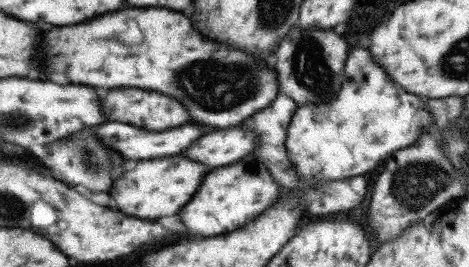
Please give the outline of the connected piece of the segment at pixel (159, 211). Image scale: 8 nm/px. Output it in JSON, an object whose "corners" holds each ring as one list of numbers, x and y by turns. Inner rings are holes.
{"corners":[[178,155,138,161,132,171,126,171,122,177,114,179,108,195,114,199,114,207,130,217,158,219,162,215,176,213,194,195,194,189,198,187,204,173,206,171,202,169,202,165]]}

